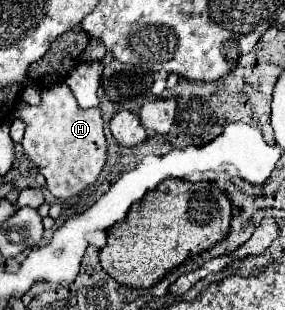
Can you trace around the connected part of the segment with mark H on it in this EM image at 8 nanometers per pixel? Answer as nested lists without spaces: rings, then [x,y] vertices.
[[[57,83],[49,89],[45,89],[43,93],[43,101],[37,107],[25,105],[17,117],[23,119],[27,123],[25,129],[25,137],[21,141],[27,157],[37,165],[39,173],[47,179],[47,189],[61,201],[67,201],[75,195],[79,195],[83,189],[87,189],[89,185],[93,185],[99,179],[99,173],[103,171],[105,163],[107,163],[107,139],[103,133],[103,119],[101,119],[101,111],[99,109],[81,109],[77,107],[77,101],[69,89],[67,83]]]

